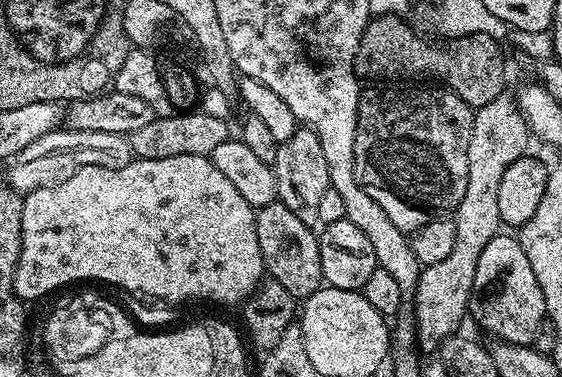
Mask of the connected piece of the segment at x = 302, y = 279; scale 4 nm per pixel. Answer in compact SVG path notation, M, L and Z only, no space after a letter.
M274 203L259 209L256 214L258 246L262 250L264 267L271 279L282 282L288 293L297 298L307 298L324 284L320 241L317 233L309 225L291 212L286 205Z

